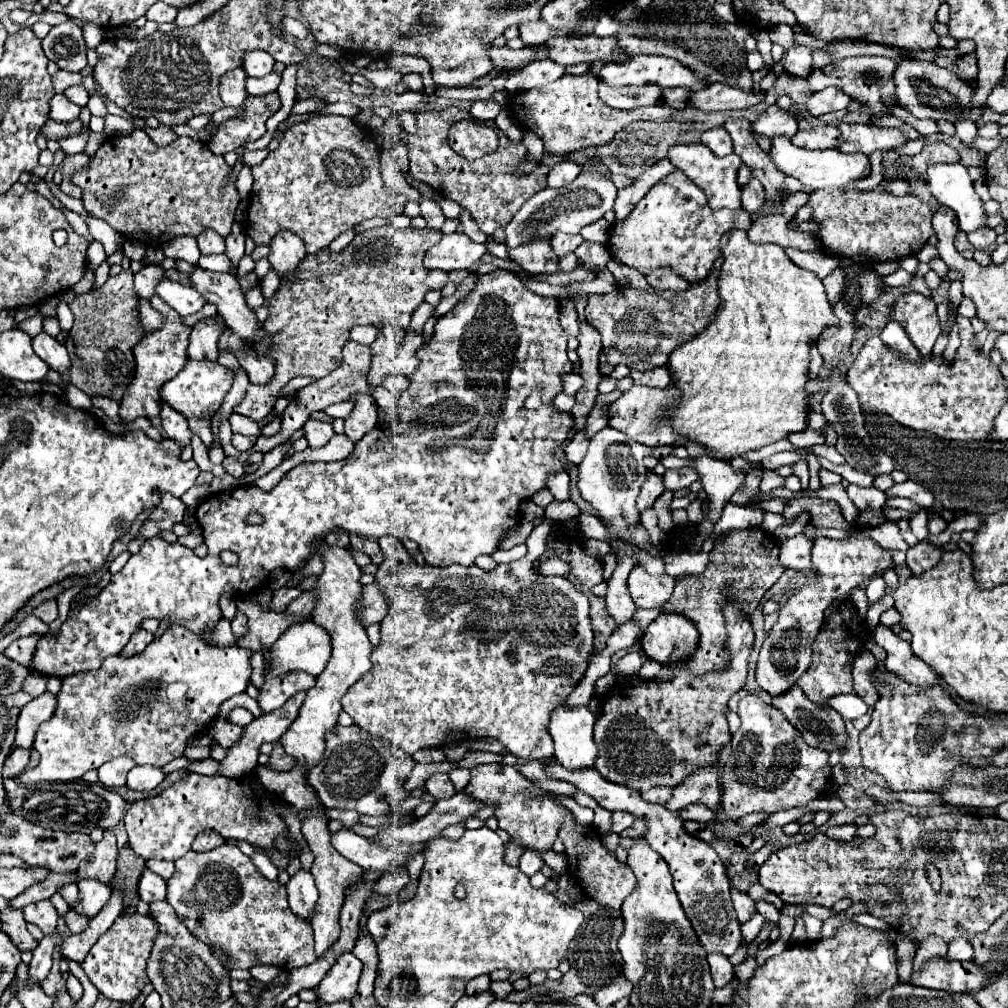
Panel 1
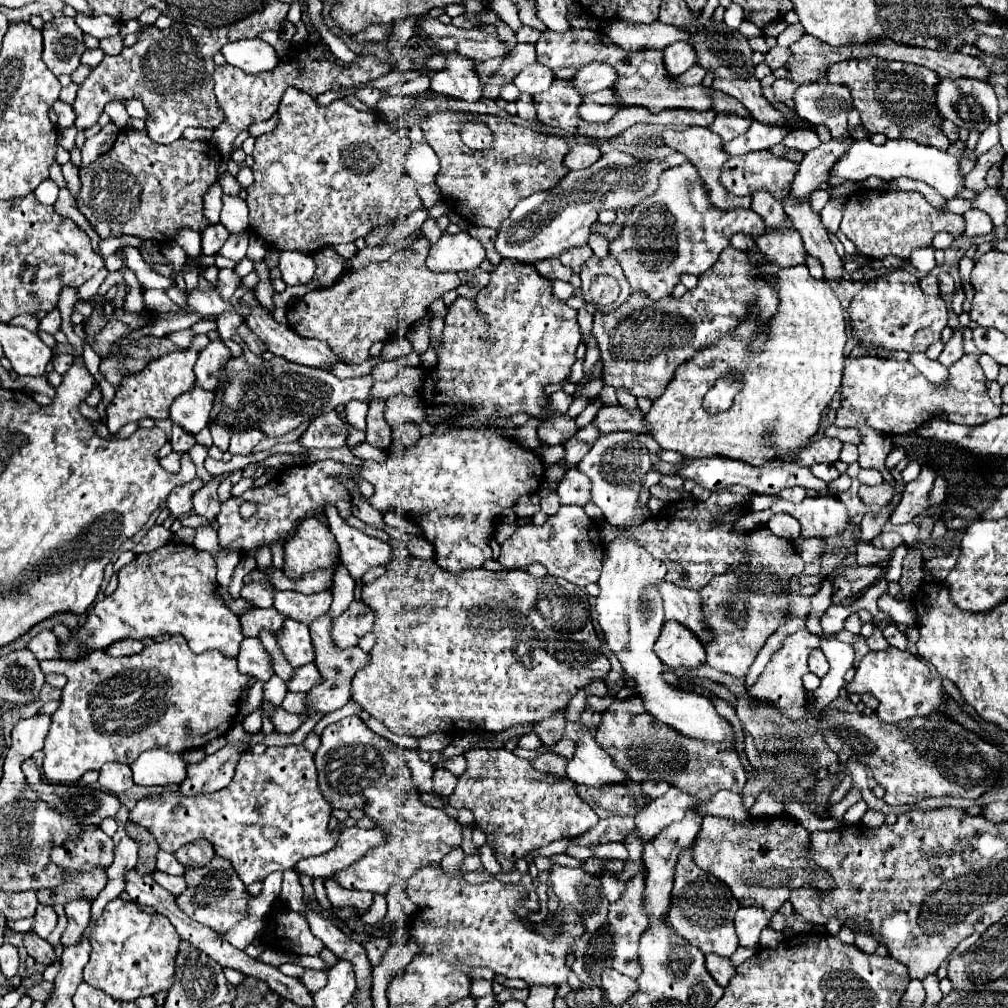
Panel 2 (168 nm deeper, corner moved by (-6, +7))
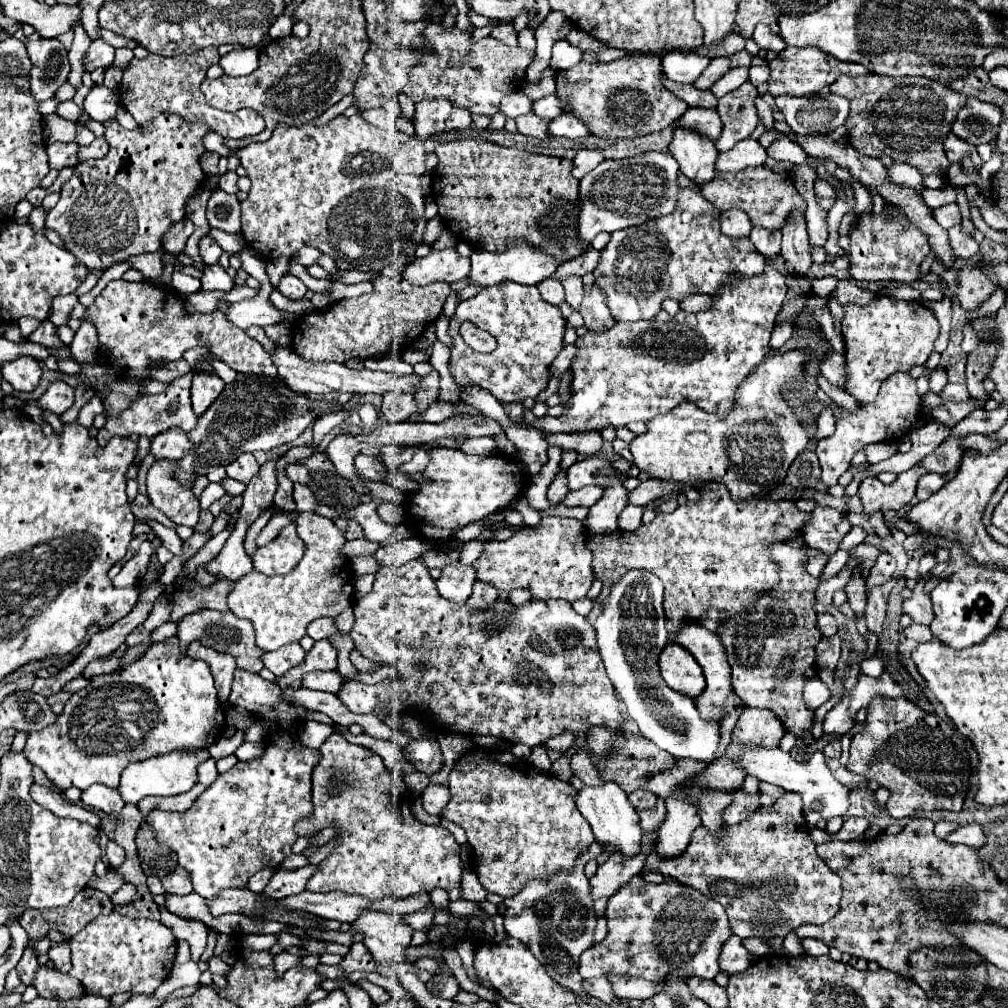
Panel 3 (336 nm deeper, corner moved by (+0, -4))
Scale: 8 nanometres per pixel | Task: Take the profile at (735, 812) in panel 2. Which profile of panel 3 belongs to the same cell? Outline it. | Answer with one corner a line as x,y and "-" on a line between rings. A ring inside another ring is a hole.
737,790
735,800
723,810
723,820
727,824
739,824
743,820
747,820
747,816
751,816
759,806
759,794
747,796
741,790

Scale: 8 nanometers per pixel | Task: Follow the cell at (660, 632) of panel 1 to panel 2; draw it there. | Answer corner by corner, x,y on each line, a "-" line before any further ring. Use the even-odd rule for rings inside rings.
667,621
657,643
655,643
657,657
669,669
695,669
705,663
705,647
703,643
687,629
681,627
677,621

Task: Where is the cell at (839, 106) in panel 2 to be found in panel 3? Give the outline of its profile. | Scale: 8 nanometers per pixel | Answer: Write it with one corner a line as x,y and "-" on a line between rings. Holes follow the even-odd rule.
813,94
813,96
777,96
777,108
783,112
785,122
795,134
829,134
837,126
845,124
849,116
847,98
837,94

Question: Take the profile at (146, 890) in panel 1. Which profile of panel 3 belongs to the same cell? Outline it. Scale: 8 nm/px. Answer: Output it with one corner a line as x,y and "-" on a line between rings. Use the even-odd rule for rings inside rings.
191,892
187,896
177,896
177,894
165,894
167,896
167,902
165,902
165,908
177,916
183,916
183,918
205,918
209,916
209,908
205,904
205,898

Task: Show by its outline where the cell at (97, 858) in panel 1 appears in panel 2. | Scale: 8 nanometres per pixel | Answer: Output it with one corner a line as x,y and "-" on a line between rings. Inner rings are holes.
93,869
91,873
73,873
67,871
67,881
59,889
41,889
37,891
37,901
41,905
65,905
73,899
97,899
101,889
107,885
107,873

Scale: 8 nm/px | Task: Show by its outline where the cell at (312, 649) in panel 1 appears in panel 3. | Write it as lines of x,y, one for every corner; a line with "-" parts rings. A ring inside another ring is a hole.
291,642
291,644
285,644
273,652
267,652
263,656
263,664
267,670
271,670
273,674
277,676
283,676
287,670
299,666
305,658
305,650
301,648
299,642

